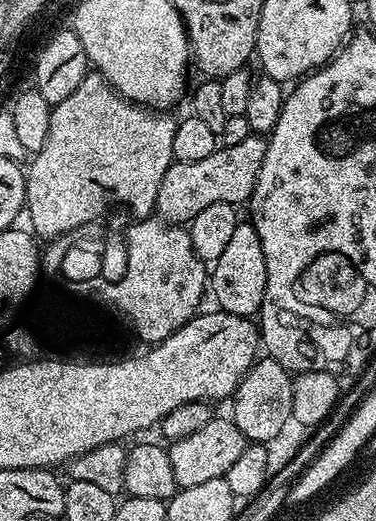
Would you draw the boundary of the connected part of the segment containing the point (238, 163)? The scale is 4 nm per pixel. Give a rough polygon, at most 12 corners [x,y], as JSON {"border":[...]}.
{"border":[[251,133],[196,164],[171,162],[157,217],[188,224],[212,204],[245,203],[264,164]]}

